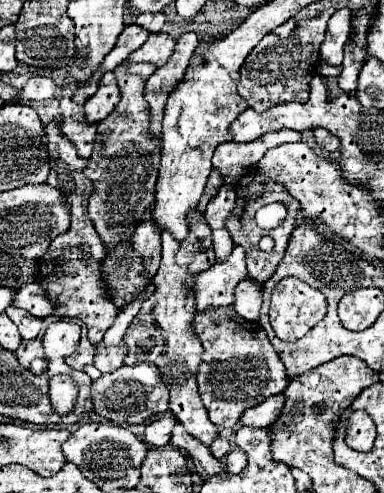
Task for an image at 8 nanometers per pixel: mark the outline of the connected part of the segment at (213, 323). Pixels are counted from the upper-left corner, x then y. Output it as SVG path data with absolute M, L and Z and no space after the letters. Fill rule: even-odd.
M233 306L207 308L205 312L197 312L193 318L193 330L203 344L197 384L203 406L207 408L213 424L233 428L245 410L255 408L265 398L281 394L287 388L283 362L265 336L263 328L253 322L245 324Z

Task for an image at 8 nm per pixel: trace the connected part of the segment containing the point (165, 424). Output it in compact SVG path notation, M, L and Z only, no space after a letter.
M161 416L161 420L145 424L145 442L155 448L163 448L171 442L171 432L177 420L173 416Z

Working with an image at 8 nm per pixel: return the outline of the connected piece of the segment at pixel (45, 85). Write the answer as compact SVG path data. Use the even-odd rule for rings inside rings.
M33 74L29 78L29 82L25 84L25 88L19 90L19 96L15 100L17 102L21 102L21 100L29 102L29 100L47 100L47 98L55 98L55 84L53 84L53 80L47 78L47 76Z

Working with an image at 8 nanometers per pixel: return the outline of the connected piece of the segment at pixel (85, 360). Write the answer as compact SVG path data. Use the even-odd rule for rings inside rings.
M85 330L81 332L81 342L79 342L79 348L75 352L75 362L73 362L73 370L83 370L87 364L93 364L93 356L95 356L95 350L93 350L93 344L87 340L85 336Z

